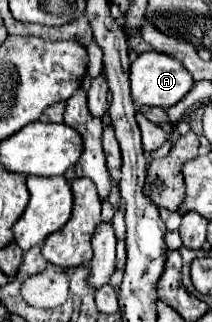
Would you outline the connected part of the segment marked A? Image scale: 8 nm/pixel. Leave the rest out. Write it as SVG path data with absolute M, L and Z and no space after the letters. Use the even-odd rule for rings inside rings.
M148 50L142 52L132 64L130 64L130 86L132 86L132 98L134 104L140 106L160 106L160 108L170 108L176 102L182 100L182 96L188 94L190 86L194 84L192 74L174 58L168 54Z

